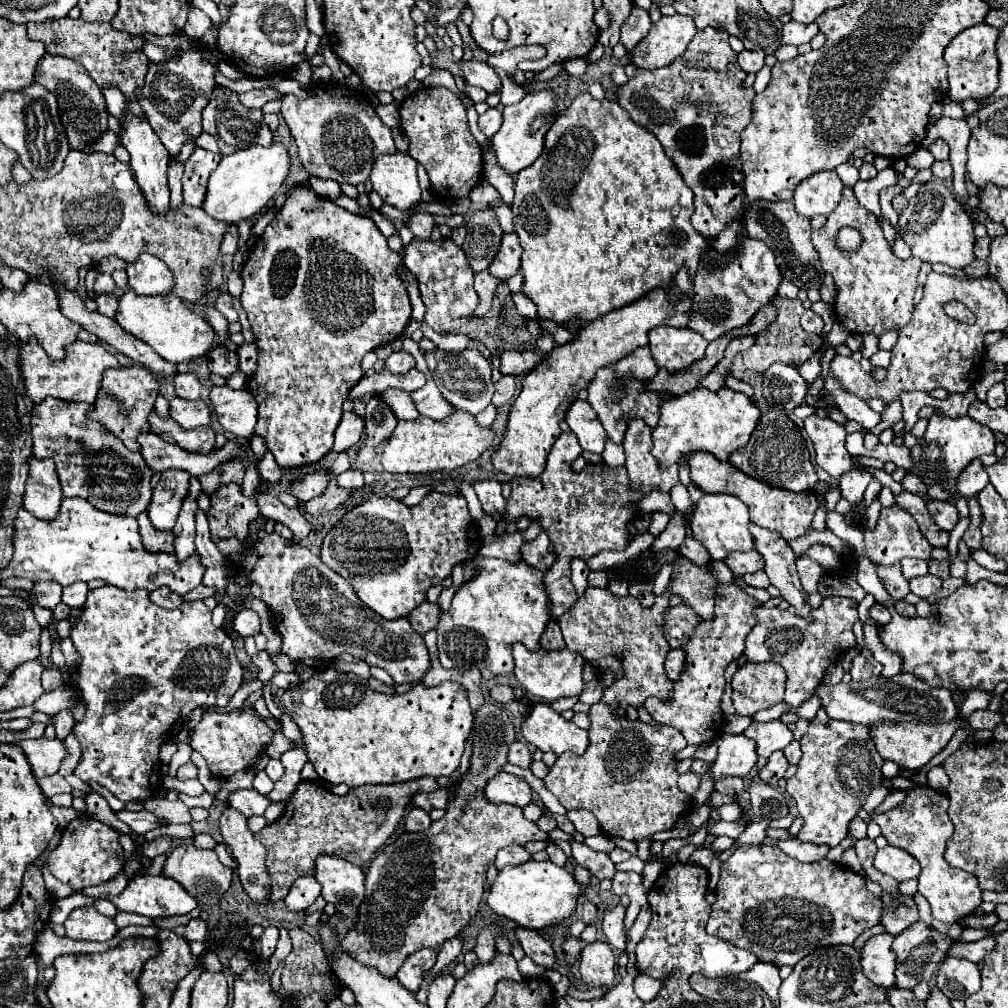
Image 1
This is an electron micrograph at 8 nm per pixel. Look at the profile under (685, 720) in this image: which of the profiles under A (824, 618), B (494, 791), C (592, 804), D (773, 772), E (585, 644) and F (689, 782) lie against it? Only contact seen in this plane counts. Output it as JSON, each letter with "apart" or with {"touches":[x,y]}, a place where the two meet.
{"A":{"touches":[751,630]},"B":"apart","C":{"touches":[675,729]},"D":"apart","E":{"touches":[660,697]},"F":"apart"}

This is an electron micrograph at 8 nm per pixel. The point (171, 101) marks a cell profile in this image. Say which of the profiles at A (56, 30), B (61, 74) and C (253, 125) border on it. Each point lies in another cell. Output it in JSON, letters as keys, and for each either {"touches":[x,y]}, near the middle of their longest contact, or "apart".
{"A":{"touches":[141,86]},"B":"apart","C":{"touches":[205,108]}}

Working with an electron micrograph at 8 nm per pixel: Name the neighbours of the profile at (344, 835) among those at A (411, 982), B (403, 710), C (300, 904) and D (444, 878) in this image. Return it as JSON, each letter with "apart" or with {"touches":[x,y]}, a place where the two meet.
{"A":"apart","B":{"touches":[393,783]},"C":{"touches":[293,883]},"D":{"touches":[375,854]}}

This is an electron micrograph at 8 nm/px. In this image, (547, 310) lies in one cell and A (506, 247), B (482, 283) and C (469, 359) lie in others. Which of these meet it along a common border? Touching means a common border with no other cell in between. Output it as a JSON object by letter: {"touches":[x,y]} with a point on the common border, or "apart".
{"A":{"touches":[521,250]},"B":"apart","C":"apart"}

